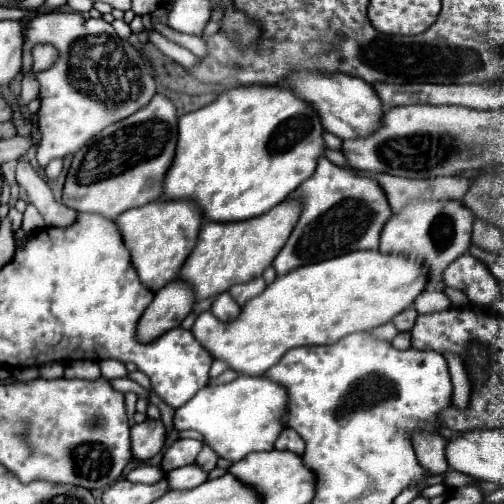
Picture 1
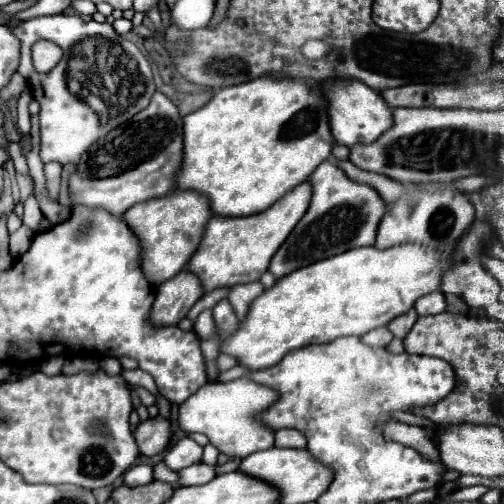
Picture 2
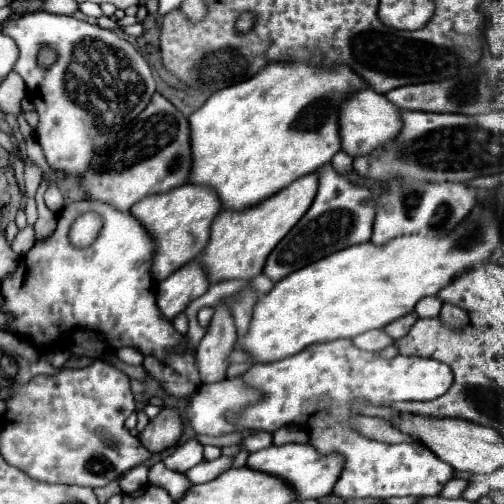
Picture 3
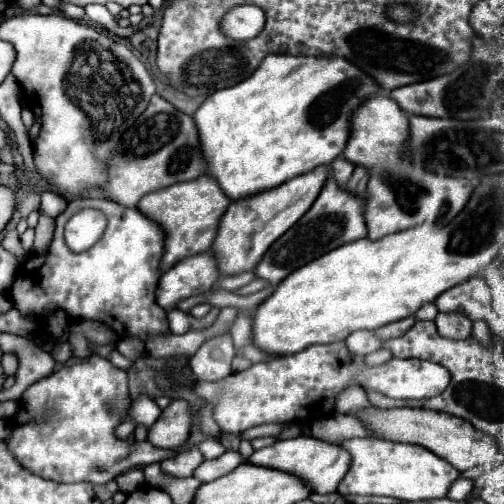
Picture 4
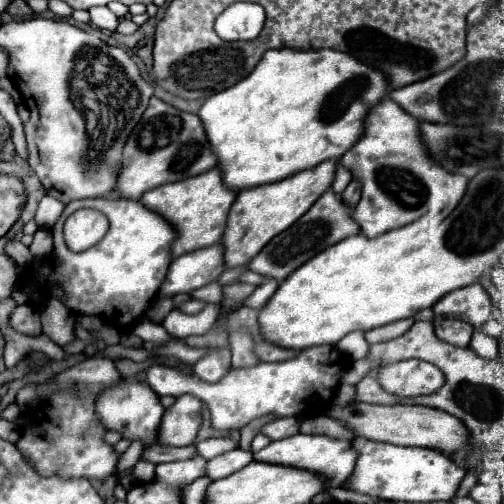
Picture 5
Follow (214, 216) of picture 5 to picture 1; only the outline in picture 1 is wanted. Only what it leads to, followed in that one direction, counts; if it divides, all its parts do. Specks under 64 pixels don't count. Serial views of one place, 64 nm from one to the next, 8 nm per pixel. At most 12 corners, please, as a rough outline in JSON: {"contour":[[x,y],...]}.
{"contour":[[154,200],[116,218],[152,292],[172,282],[204,216],[192,200]]}

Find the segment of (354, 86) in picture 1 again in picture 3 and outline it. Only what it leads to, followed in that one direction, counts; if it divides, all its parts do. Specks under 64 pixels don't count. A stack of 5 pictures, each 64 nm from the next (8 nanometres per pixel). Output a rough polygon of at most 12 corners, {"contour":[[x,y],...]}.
{"contour":[[360,90],[340,110],[342,150],[356,158],[402,130],[400,108]]}

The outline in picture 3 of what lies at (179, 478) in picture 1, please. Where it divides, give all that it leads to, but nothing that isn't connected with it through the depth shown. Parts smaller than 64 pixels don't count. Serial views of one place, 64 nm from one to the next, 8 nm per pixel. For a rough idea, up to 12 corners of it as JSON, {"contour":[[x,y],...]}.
{"contour":[[220,456],[186,472],[194,484],[210,482],[232,468],[234,458]]}

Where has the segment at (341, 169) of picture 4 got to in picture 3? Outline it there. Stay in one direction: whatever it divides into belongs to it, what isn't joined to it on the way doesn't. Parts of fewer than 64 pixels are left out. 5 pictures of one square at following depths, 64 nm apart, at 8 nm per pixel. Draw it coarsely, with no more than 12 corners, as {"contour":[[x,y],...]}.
{"contour":[[343,150],[334,155],[331,163],[338,173],[352,170],[353,158]]}

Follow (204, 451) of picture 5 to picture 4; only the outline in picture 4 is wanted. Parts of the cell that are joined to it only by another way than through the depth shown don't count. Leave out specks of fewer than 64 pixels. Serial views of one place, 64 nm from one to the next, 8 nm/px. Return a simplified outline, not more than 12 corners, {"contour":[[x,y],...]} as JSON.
{"contour":[[218,440],[198,444],[206,460],[218,458],[226,446]]}

